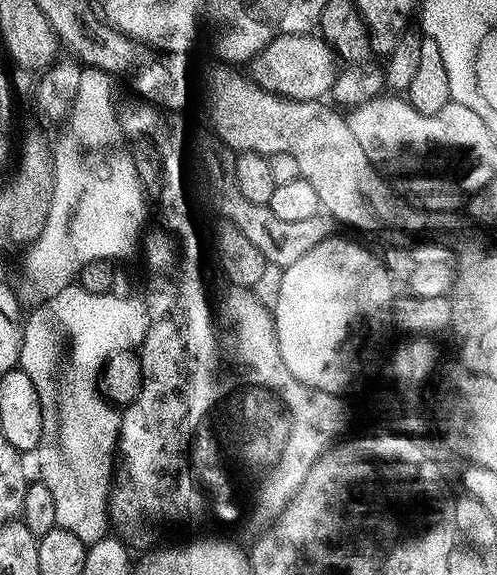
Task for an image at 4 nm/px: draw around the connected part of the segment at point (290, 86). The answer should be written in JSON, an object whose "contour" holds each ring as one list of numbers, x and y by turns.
{"contour":[[284,34,250,57,248,74,254,83,268,92,292,100,321,100,331,89,337,75,336,56,321,36,304,34]]}

